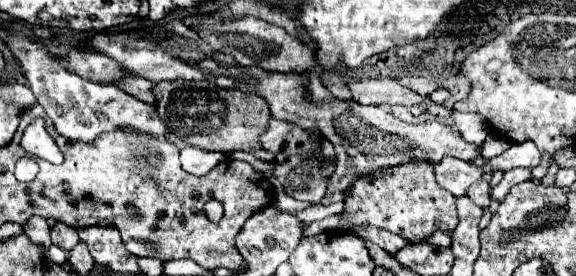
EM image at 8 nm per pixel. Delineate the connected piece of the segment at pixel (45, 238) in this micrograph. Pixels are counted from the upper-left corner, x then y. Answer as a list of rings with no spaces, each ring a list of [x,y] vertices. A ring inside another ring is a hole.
[[[32,215],[32,217],[22,225],[22,229],[24,229],[24,233],[26,233],[30,239],[34,239],[36,245],[42,247],[44,253],[48,251],[48,247],[50,247],[52,241],[50,241],[50,227],[48,227],[46,219]]]

